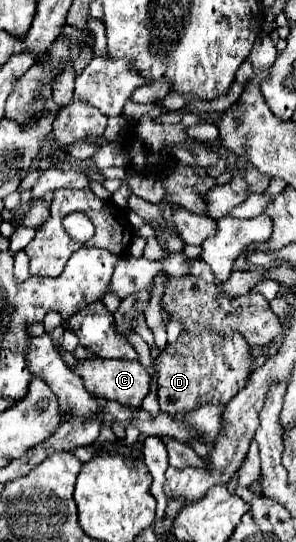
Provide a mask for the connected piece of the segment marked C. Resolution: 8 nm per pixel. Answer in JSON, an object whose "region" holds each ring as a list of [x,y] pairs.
{"region":[[[92,358],[84,360],[78,366],[74,366],[78,376],[82,376],[86,388],[96,394],[98,398],[114,400],[126,406],[142,406],[142,400],[146,398],[150,390],[150,374],[138,360],[102,360],[102,358]]]}

